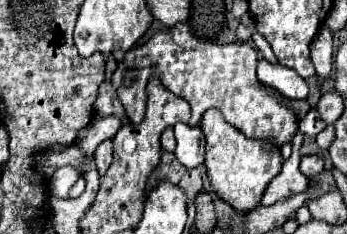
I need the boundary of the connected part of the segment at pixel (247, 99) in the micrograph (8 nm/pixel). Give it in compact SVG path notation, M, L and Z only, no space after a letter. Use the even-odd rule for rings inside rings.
M179 24L175 28L157 32L147 44L129 52L129 54L143 54L143 56L125 56L123 62L117 64L117 70L111 78L113 88L117 90L117 98L121 100L123 108L127 110L131 122L135 124L145 116L145 84L151 74L151 66L157 66L157 72L163 80L167 80L167 90L185 98L191 104L191 126L197 126L205 110L217 108L221 110L223 118L241 130L247 138L273 138L279 146L293 138L297 132L297 118L293 110L285 108L275 96L265 94L259 88L259 80L255 76L257 68L257 52L247 42L239 44L219 44L211 40L197 40L187 24ZM141 78L143 78L143 92L141 92ZM137 100L143 102L137 104Z

